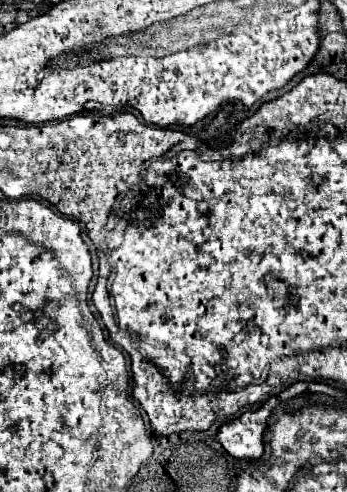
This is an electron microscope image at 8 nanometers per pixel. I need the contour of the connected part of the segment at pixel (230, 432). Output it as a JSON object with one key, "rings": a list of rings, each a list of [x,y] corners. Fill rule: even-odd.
{"rings":[[[271,396],[259,410],[245,412],[239,418],[223,424],[217,432],[221,446],[233,458],[261,458],[263,454],[263,430],[271,410],[279,404],[277,396]]]}

